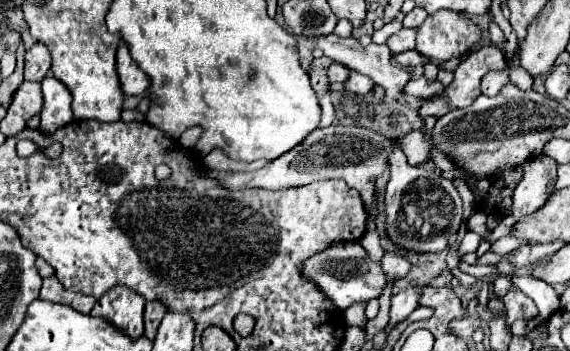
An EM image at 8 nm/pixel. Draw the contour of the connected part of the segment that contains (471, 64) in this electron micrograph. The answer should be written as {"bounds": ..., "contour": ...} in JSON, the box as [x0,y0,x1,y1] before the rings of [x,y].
{"bounds":[445,45,507,108],"contour":[[[495,45],[481,47],[473,51],[467,57],[467,61],[459,63],[459,67],[455,69],[453,83],[445,87],[445,95],[449,97],[449,101],[455,108],[466,108],[479,97],[481,77],[491,69],[505,69],[505,65],[507,65],[507,59],[503,51],[499,51],[499,47]]]}

